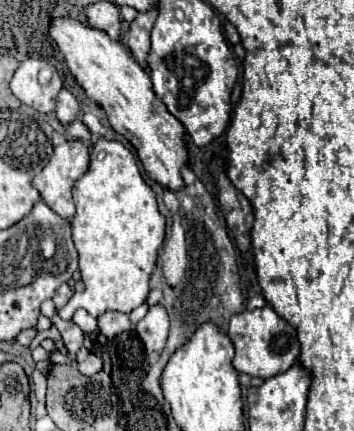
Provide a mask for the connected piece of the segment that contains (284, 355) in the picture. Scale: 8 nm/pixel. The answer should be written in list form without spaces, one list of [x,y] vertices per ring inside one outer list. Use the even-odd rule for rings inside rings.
[[[262,307],[254,311],[242,311],[230,317],[228,337],[234,343],[236,355],[232,359],[232,365],[238,373],[246,373],[260,379],[270,379],[282,371],[288,371],[300,355],[300,343],[296,331],[272,309]]]

